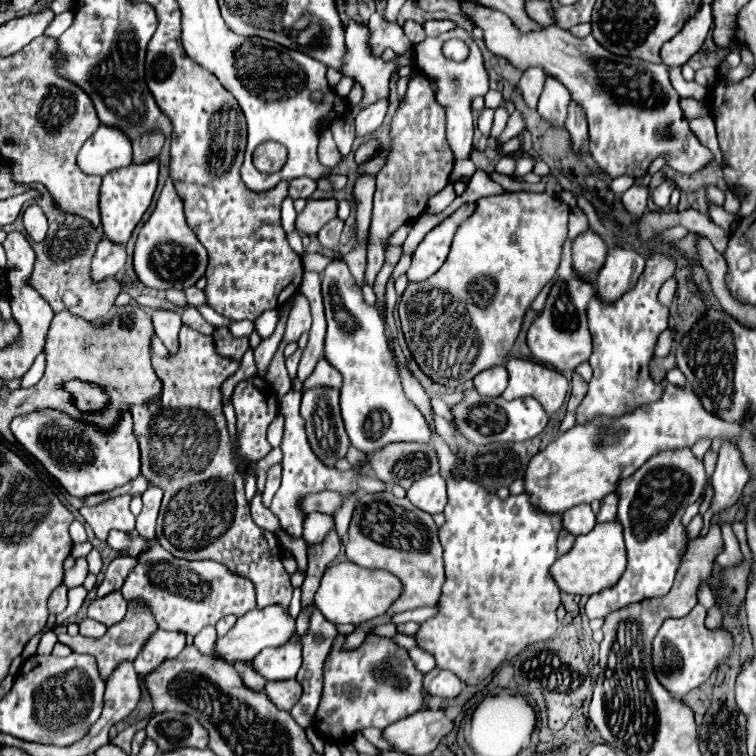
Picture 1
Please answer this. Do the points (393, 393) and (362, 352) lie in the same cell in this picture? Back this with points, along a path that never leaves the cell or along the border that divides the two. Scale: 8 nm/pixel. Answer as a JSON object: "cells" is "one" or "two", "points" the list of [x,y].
{"cells":"one","points":[[371,380]]}

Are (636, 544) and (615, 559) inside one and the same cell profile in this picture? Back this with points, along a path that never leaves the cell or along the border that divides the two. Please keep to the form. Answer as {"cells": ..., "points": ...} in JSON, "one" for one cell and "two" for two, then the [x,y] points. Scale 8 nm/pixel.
{"cells":"two","points":[[595,593],[600,593],[603,589],[616,585],[626,569],[627,556],[623,528],[621,524],[618,524],[617,520]]}

